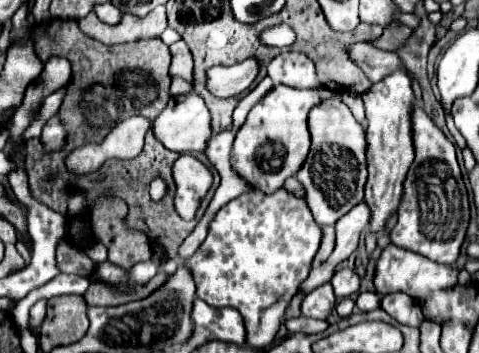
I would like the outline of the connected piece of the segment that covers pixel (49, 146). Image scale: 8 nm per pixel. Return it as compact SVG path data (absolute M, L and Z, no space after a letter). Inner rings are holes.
M53 117L45 127L43 127L43 133L41 133L41 143L45 143L45 149L47 151L53 151L53 149L61 149L61 145L65 145L65 127L59 125L59 119Z

